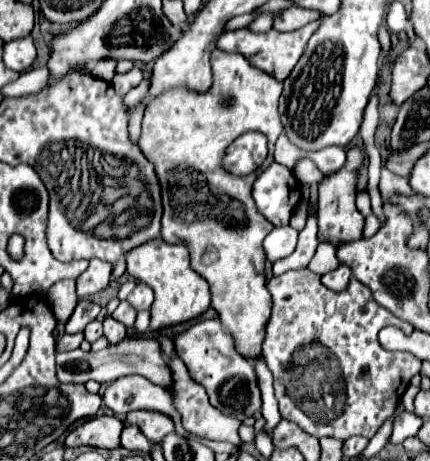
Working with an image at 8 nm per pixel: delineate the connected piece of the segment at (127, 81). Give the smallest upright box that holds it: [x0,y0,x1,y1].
[112,66,142,96]

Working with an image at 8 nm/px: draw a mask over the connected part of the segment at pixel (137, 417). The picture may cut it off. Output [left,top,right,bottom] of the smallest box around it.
[124,412,174,442]

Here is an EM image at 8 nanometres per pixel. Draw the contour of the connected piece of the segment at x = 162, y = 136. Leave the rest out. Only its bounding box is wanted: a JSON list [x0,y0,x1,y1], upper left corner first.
[138,50,282,358]

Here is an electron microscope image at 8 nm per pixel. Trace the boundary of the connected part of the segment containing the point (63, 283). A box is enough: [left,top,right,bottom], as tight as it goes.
[48,279,76,322]

